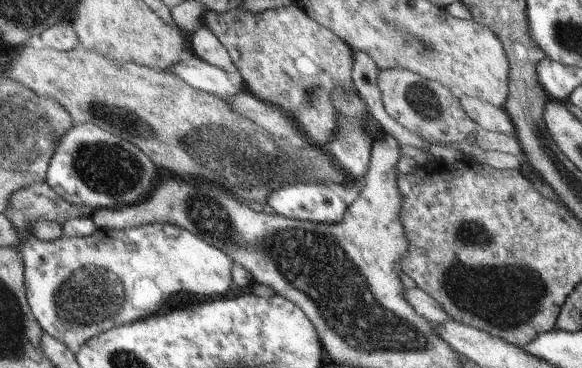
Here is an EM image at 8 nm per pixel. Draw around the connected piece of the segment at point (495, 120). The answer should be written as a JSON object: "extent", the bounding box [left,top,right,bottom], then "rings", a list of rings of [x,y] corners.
{"extent":[459,96,517,139],"rings":[[[470,96],[459,98],[462,109],[478,124],[479,128],[508,135],[514,134],[517,139],[512,117],[504,109]]]}

